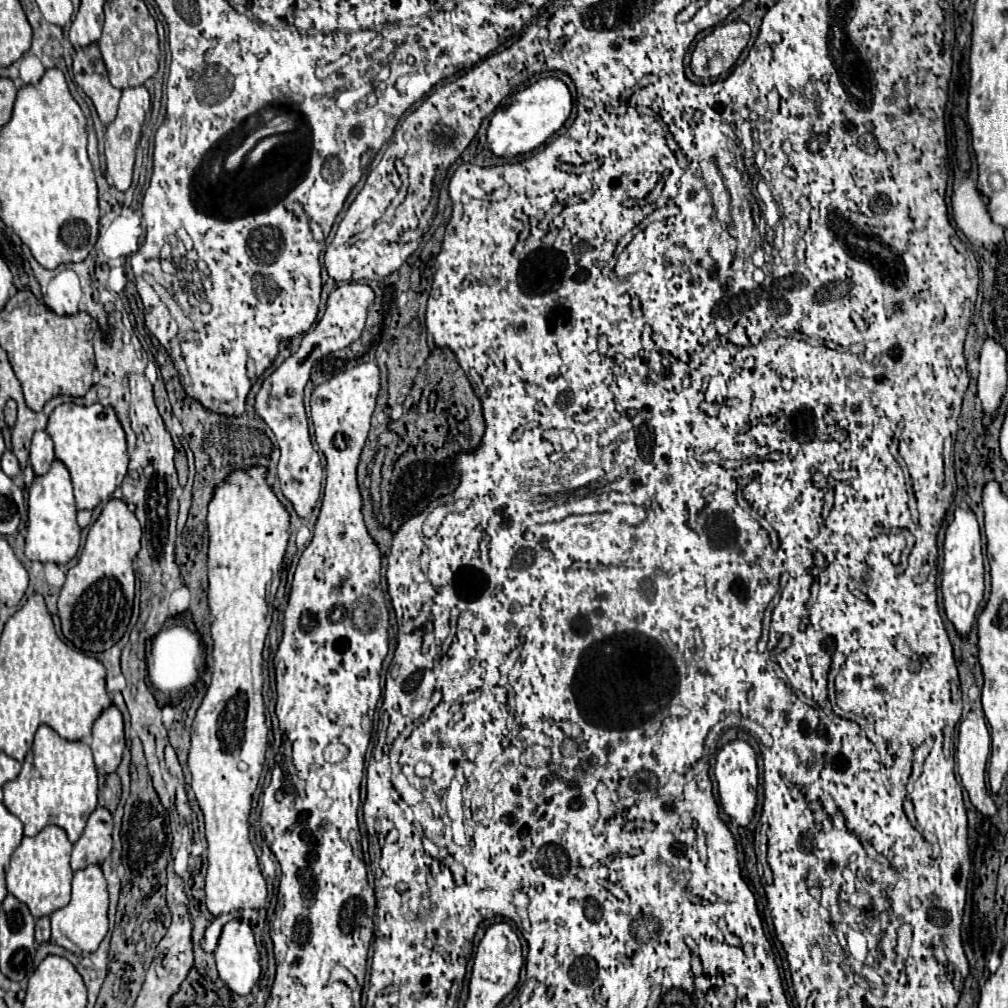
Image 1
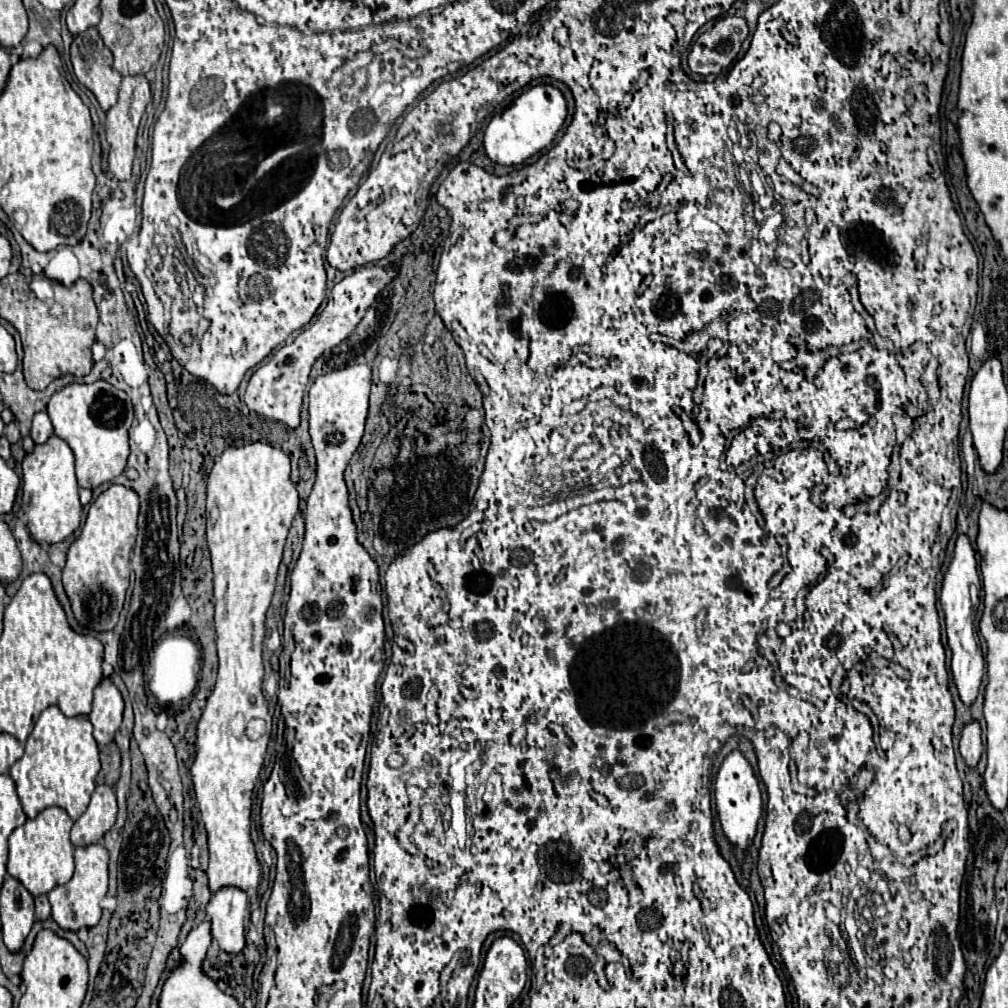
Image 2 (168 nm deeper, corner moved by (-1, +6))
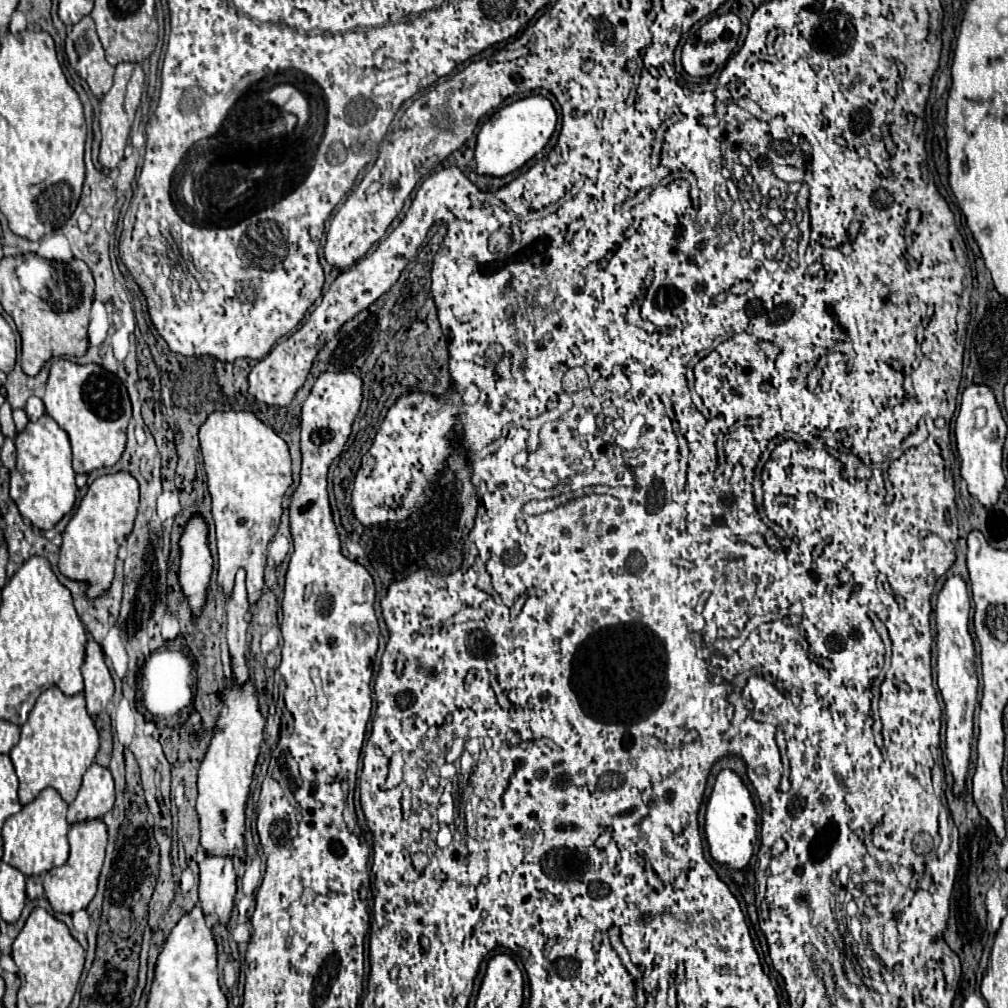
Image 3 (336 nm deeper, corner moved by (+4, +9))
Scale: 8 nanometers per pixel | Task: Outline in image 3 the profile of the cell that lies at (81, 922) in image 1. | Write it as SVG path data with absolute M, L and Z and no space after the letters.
M86 821L80 825L72 825L68 831L68 843L70 843L70 857L62 867L54 867L44 875L44 889L46 899L50 901L52 909L56 913L76 913L80 909L86 909L88 903L94 899L98 889L98 877L104 863L104 849L106 849L106 825L104 821Z

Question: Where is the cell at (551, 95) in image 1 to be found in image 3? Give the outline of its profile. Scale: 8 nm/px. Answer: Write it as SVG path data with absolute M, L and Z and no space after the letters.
M530 95L502 107L498 113L494 113L492 121L486 121L482 125L478 133L474 155L476 171L480 175L492 177L504 177L516 171L546 147L548 139L554 133L554 127L556 127L556 111L552 107L552 101L546 99L544 95Z

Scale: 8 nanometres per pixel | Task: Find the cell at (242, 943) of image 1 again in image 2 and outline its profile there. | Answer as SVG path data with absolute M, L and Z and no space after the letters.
M223 886L211 894L207 914L211 918L211 934L225 952L241 952L245 948L245 918L249 898L245 890Z

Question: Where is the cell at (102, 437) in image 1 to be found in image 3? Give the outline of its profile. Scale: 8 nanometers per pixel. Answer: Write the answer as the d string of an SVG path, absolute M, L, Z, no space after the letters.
M66 359L54 361L54 365L50 369L48 383L44 387L42 401L44 401L46 413L70 437L70 443L72 443L72 467L74 467L76 473L90 473L94 469L116 465L116 461L124 453L126 427L128 427L130 417L132 417L132 407L130 407L126 387L120 383L120 379L114 373L104 371L100 365L76 365L76 363L66 361Z

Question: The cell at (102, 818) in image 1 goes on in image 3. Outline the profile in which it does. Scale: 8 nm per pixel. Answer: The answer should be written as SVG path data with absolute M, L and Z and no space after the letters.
M92 765L82 781L78 797L68 805L68 823L78 825L102 819L114 807L114 781L106 767Z

